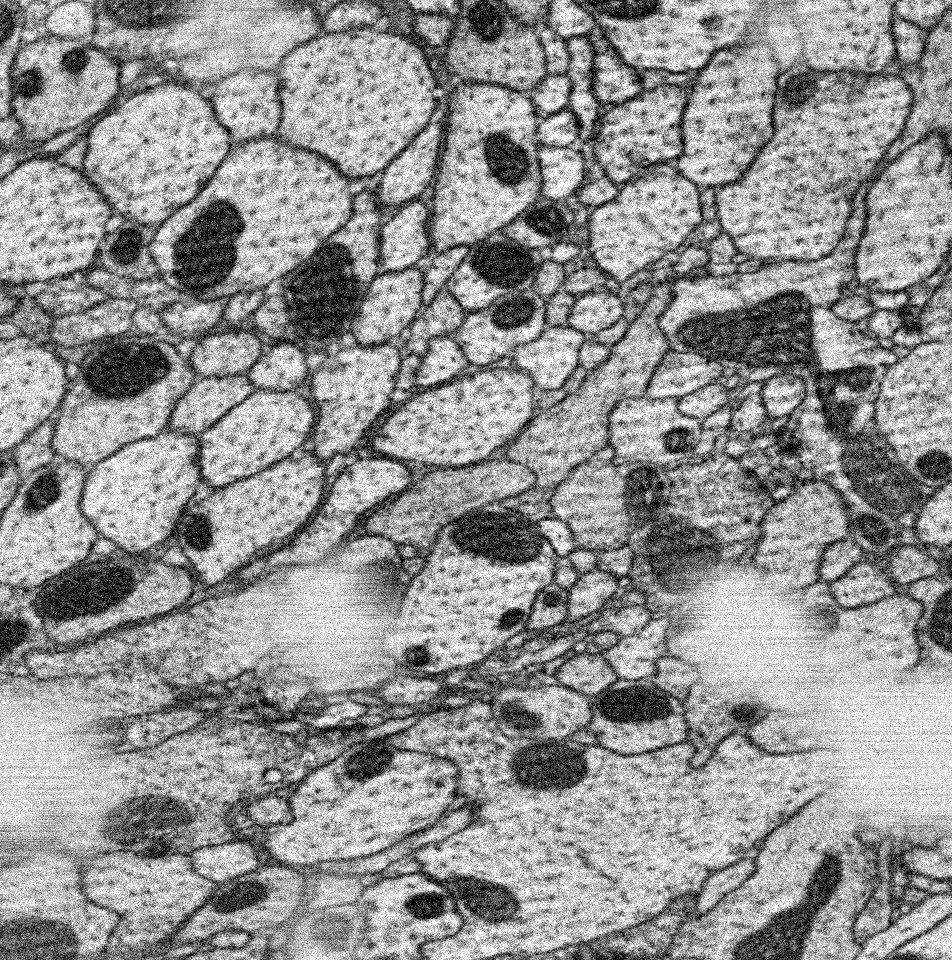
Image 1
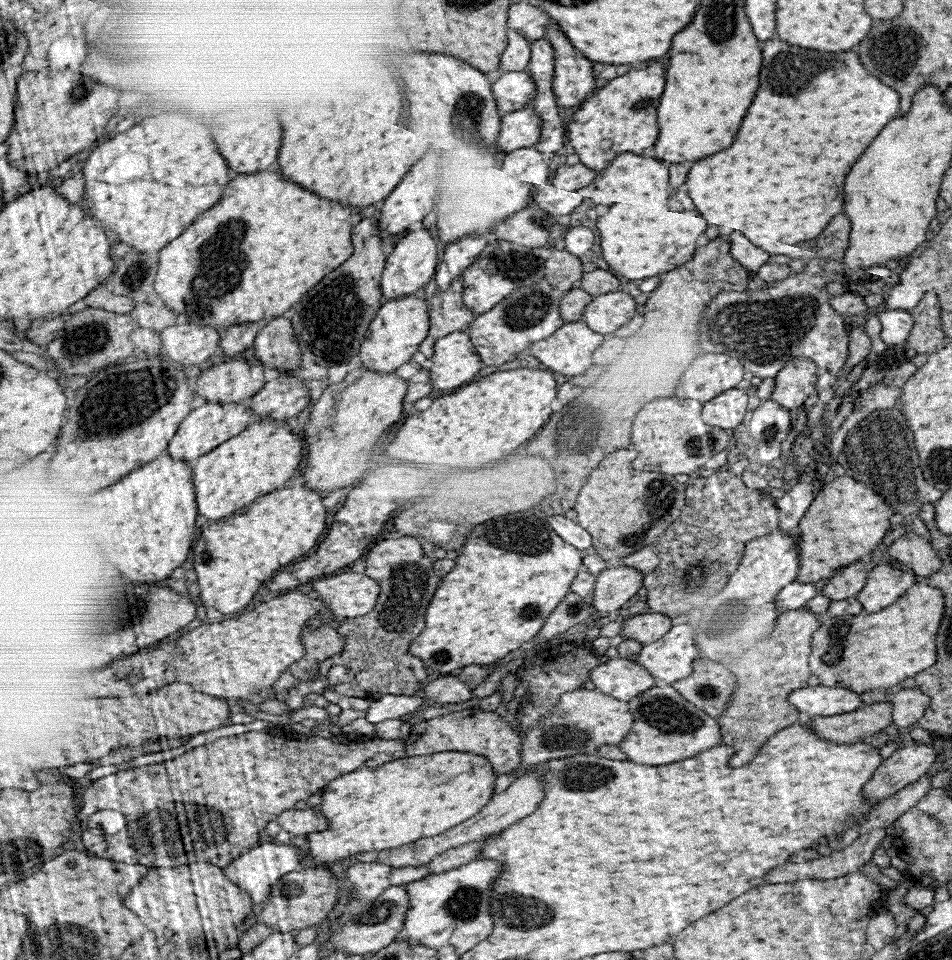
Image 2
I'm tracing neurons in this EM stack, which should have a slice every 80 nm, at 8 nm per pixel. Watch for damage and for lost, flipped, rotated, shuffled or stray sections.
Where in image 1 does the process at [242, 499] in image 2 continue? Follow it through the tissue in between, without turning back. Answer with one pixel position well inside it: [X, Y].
[272, 426]

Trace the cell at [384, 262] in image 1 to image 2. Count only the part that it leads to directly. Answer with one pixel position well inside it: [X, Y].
[415, 262]

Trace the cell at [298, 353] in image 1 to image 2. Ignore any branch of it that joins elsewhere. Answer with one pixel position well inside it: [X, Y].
[286, 396]

